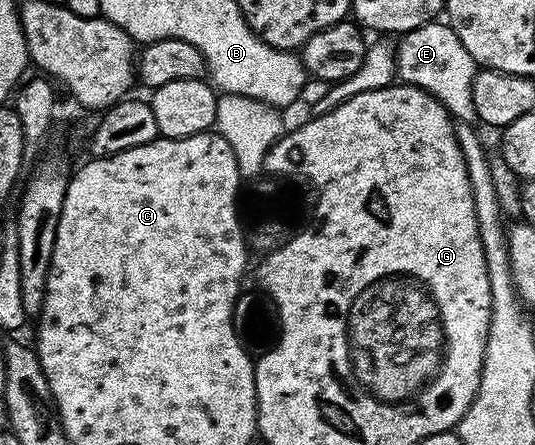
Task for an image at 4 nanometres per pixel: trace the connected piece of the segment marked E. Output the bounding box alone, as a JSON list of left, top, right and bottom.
[396,22,479,124]

